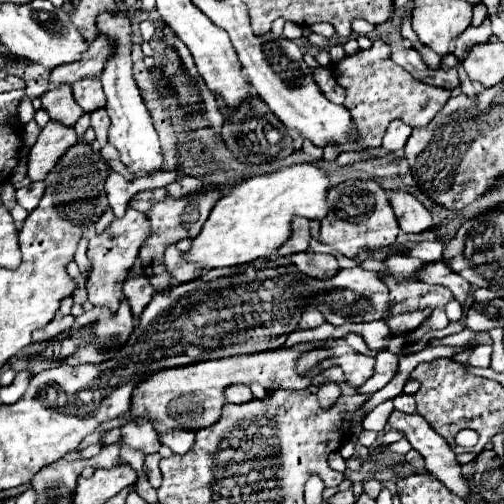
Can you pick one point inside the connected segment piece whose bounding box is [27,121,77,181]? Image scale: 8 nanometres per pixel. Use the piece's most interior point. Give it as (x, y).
(55, 139)

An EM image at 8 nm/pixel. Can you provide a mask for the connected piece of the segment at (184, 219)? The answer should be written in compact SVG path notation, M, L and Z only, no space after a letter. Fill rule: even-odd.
M205 183L205 187L201 191L195 191L195 193L189 193L189 195L183 195L179 199L175 197L167 197L163 203L155 203L149 211L147 211L147 217L151 219L151 235L147 237L147 241L143 243L141 251L139 251L139 259L143 263L143 273L149 277L149 283L153 285L155 291L163 291L163 289L169 289L171 287L171 275L163 269L163 251L167 245L171 243L177 243L179 239L183 237L195 237L199 235L203 223L207 221L209 217L209 211L213 209L215 201L223 195L223 191L219 187L213 187L211 183Z

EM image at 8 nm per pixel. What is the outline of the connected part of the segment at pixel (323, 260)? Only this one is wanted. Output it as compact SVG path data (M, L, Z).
M303 251L303 253L291 255L289 259L291 259L291 263L295 263L299 267L301 273L305 273L309 277L317 277L317 279L333 277L339 269L337 259L333 255L325 255L325 253Z

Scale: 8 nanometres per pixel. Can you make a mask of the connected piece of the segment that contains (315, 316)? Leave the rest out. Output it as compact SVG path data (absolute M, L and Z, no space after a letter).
M309 309L309 311L303 313L303 317L301 317L301 321L299 321L299 327L301 327L301 329L315 329L315 327L319 327L319 325L323 325L323 323L325 323L323 315L321 315L319 311L315 311L315 309Z

